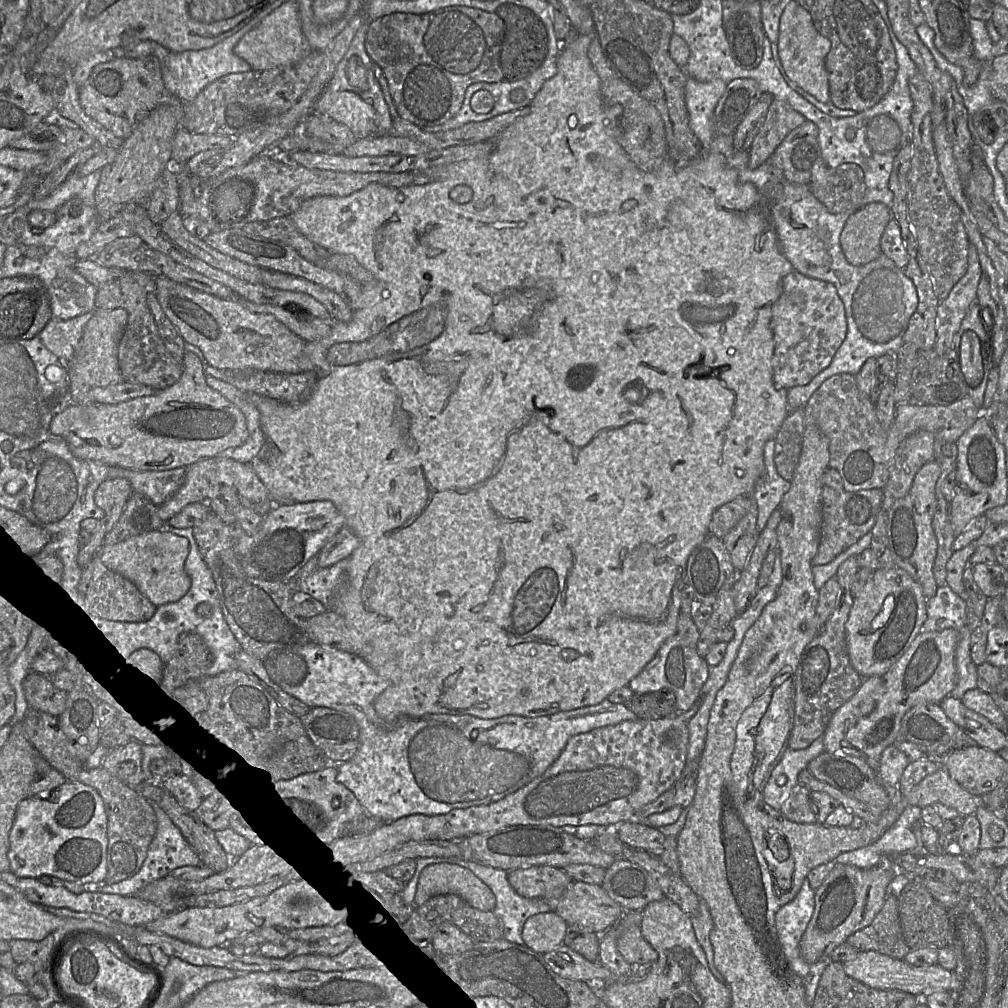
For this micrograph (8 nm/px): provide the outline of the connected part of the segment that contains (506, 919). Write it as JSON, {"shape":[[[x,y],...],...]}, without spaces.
{"shape":[[[456,856],[426,857],[417,859],[416,873],[412,879],[407,882],[406,887],[403,890],[404,901],[407,903],[407,905],[415,905],[415,896],[419,885],[419,879],[423,870],[430,865],[438,863],[451,863],[468,868],[486,885],[489,886],[497,900],[496,907],[494,908],[493,912],[502,924],[503,938],[507,941],[514,942],[519,945],[524,945],[522,930],[527,919],[536,914],[547,913],[553,910],[553,902],[548,902],[538,898],[525,898],[517,894],[517,892],[512,888],[508,881],[508,871],[484,865],[479,862],[464,860]]]}

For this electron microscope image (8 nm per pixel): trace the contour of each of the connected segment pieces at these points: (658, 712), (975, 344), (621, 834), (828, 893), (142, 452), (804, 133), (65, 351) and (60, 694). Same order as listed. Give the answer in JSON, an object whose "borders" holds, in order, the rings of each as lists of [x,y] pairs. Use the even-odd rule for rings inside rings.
{"borders":[[[[669,690],[634,693],[624,705],[636,715],[636,721],[658,720],[676,714],[676,698]]],[[[967,330],[962,335],[960,351],[960,367],[969,387],[978,386],[984,375],[981,346],[978,335]]],[[[628,821],[618,824],[614,832],[627,847],[643,850],[653,856],[660,856],[664,849],[665,836],[643,821]]],[[[833,863],[827,877],[815,890],[815,907],[813,915],[800,940],[800,954],[807,963],[815,963],[830,956],[835,947],[844,943],[854,932],[868,926],[881,910],[887,898],[887,886],[898,871],[904,871],[900,867],[858,868],[853,865]]],[[[185,352],[183,368],[179,381],[150,396],[118,404],[71,404],[54,415],[50,432],[62,437],[73,455],[80,460],[137,471],[165,471],[188,467],[200,460],[227,454],[243,445],[249,432],[242,411],[206,384],[206,376],[209,375],[204,372],[203,364],[193,352]]],[[[805,120],[789,132],[769,157],[769,161],[781,169],[789,182],[806,185],[830,213],[856,211],[862,206],[866,185],[861,167],[853,163],[830,167],[822,158],[818,144],[818,127],[812,121]]],[[[97,310],[69,320],[52,319],[38,337],[50,352],[67,364],[75,355],[84,328]]],[[[30,672],[24,679],[23,691],[30,709],[58,717],[65,709],[67,692],[54,687],[49,676]]]]}

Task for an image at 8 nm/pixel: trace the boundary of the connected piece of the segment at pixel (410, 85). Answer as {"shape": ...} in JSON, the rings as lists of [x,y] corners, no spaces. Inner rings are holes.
{"shape":[[[449,6],[415,15],[394,13],[368,22],[365,50],[385,77],[397,116],[418,127],[438,126],[452,119],[461,109],[467,88],[478,82],[504,80],[500,51],[505,35],[504,21],[495,12],[466,6]]]}

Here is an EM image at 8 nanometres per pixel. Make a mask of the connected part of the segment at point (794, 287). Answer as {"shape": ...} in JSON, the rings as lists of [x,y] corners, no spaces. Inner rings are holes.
{"shape":[[[793,270],[782,280],[781,295],[772,307],[771,329],[775,341],[772,361],[775,388],[807,384],[831,363],[846,337],[844,304],[832,283]]]}

